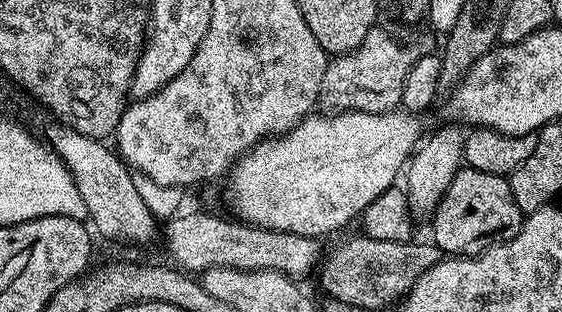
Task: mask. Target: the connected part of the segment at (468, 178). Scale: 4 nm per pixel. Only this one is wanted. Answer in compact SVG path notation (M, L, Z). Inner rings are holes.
M463 167L448 185L448 191L440 199L432 214L434 220L433 244L443 254L456 257L476 257L485 249L505 241L511 241L522 229L524 214L516 207L507 178L488 175Z

